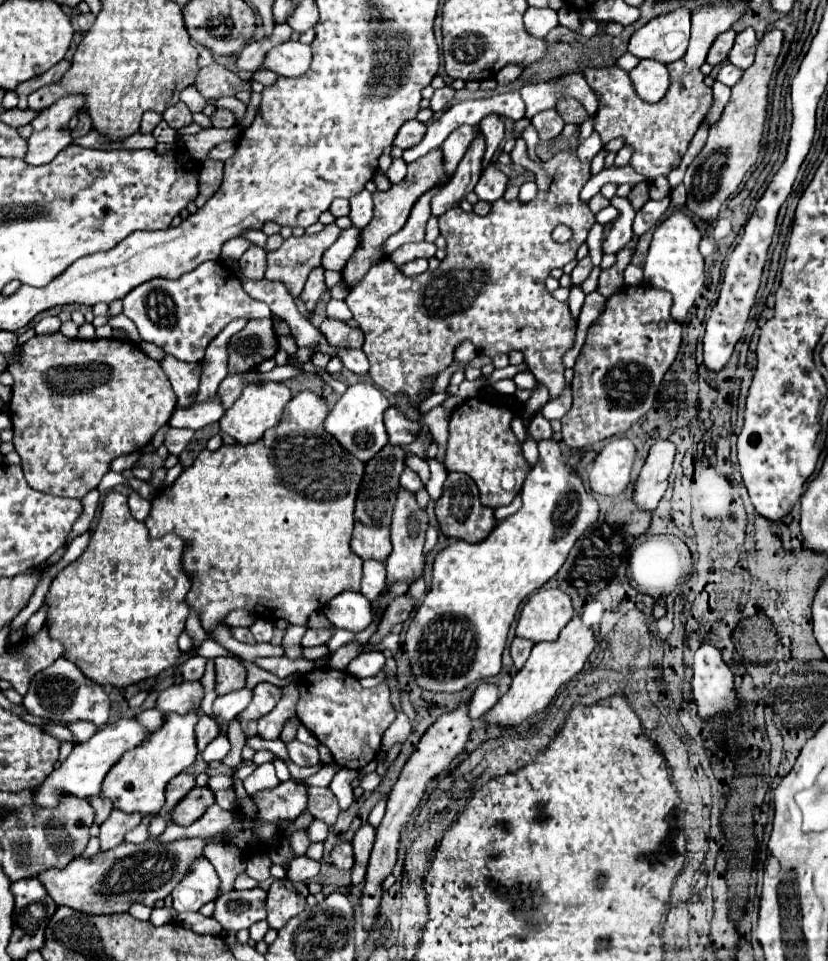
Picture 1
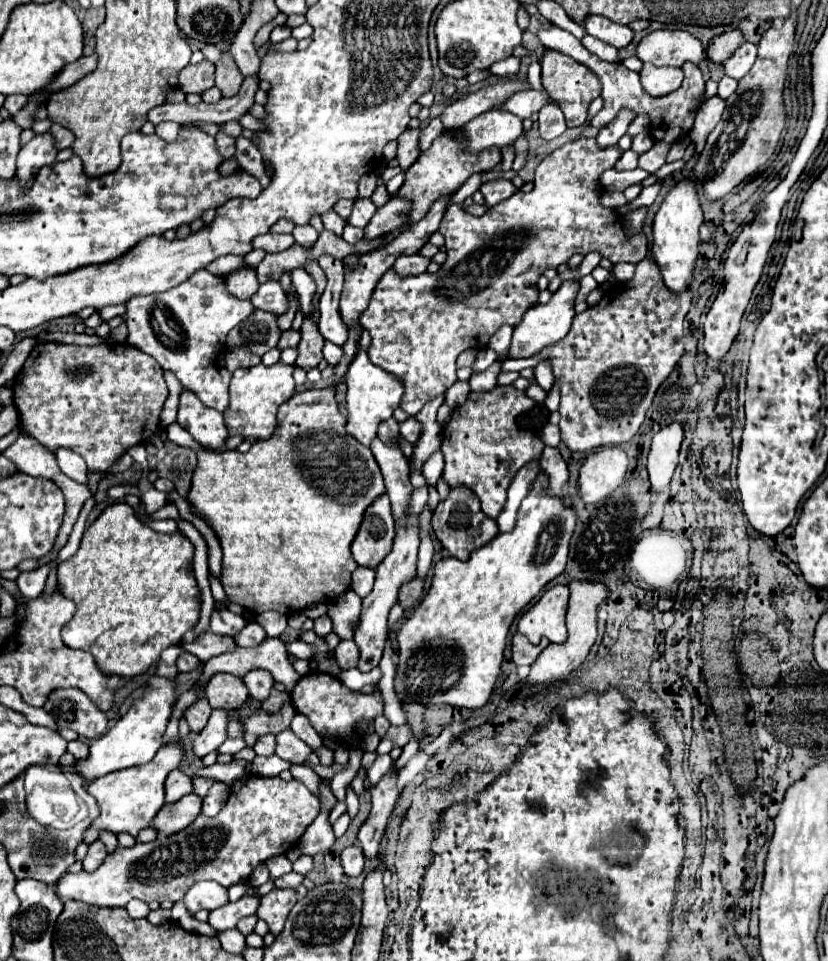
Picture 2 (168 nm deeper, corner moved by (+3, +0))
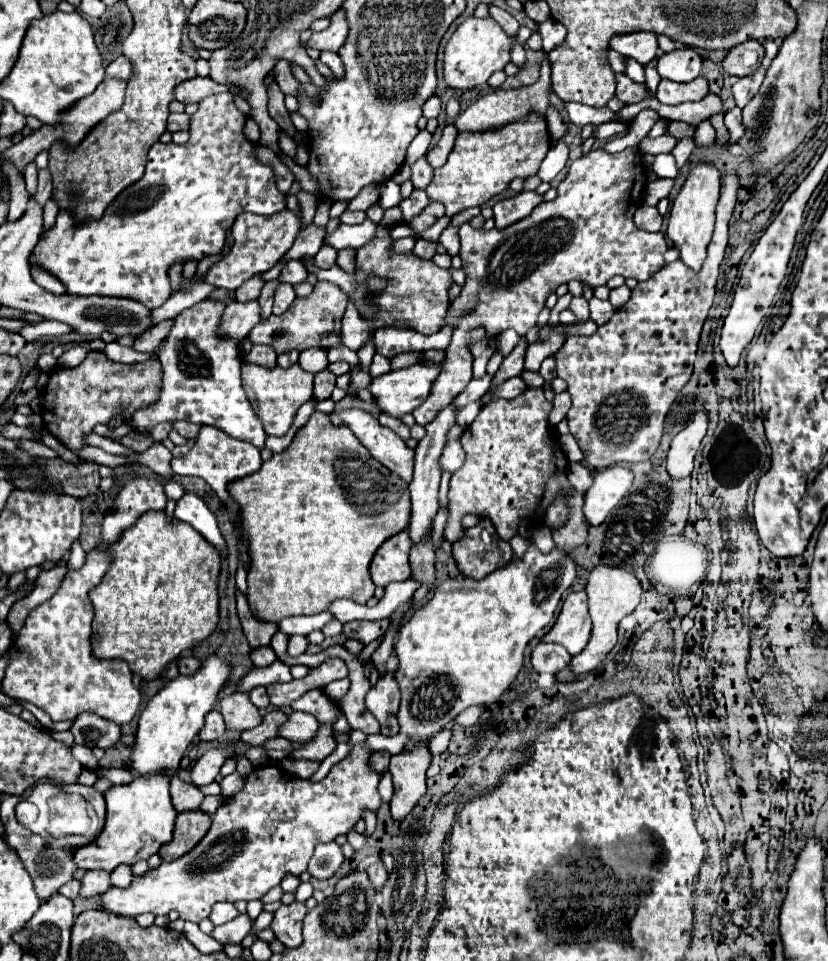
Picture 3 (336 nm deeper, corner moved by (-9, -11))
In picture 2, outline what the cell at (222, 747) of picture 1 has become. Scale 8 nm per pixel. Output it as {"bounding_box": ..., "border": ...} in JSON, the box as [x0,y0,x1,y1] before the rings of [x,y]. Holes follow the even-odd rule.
{"bounding_box":[217,738,246,755],"border":[[[227,738],[223,744],[217,749],[218,753],[234,755],[246,747],[244,739]]]}

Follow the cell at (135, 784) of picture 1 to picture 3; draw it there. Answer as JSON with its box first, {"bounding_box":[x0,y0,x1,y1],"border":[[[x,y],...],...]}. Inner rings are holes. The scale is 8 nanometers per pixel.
{"bounding_box":[71,776,177,872],"border":[[[143,776],[127,786],[113,786],[105,792],[105,802],[107,818],[101,834],[85,846],[71,848],[77,868],[113,872],[121,864],[133,866],[139,860],[147,860],[157,854],[163,844],[171,842],[177,812],[169,796],[169,776]]]}

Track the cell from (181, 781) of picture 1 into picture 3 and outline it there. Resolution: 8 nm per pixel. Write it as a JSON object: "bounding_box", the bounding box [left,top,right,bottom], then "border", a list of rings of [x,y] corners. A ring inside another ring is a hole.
{"bounding_box":[171,776,203,812],"border":[[[171,776],[171,802],[177,812],[187,812],[187,810],[197,810],[203,802],[203,794],[197,786],[187,784],[179,780],[177,776]]]}

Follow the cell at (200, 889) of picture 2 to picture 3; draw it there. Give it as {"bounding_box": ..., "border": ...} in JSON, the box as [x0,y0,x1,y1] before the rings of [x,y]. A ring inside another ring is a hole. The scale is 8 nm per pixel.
{"bounding_box":[209,902,239,926],"border":[[[217,902],[217,904],[213,906],[213,912],[211,912],[209,920],[211,920],[215,926],[221,926],[221,924],[225,924],[225,922],[231,922],[231,920],[237,918],[237,916],[239,916],[239,912],[237,912],[237,908],[235,908],[231,902]]]}

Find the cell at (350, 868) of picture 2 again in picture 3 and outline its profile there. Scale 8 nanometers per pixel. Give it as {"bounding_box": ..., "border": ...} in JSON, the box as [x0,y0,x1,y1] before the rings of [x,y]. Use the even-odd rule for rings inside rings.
{"bounding_box":[367,862,389,888],"border":[[[383,862],[371,864],[371,866],[367,868],[367,874],[369,874],[369,880],[371,880],[371,884],[373,884],[375,888],[381,888],[381,886],[387,882],[387,878],[389,878],[387,868],[385,868]]]}

